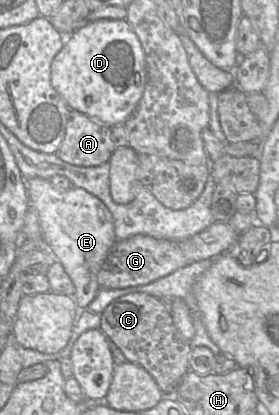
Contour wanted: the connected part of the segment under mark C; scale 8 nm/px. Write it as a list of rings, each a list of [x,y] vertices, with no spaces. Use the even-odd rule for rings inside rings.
[[[142,292],[123,295],[111,302],[101,313],[100,329],[120,349],[127,361],[143,367],[154,378],[164,396],[174,396],[182,377],[190,370],[192,347],[173,323],[166,302]]]

